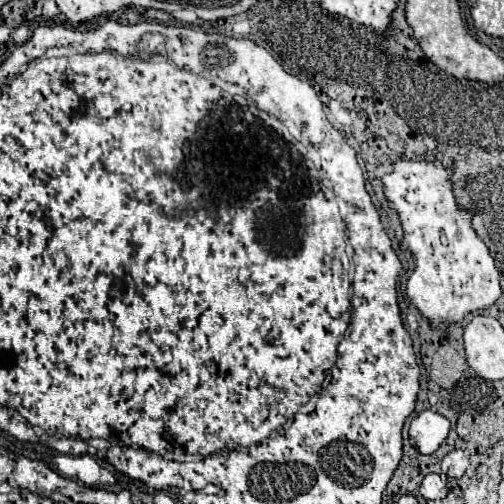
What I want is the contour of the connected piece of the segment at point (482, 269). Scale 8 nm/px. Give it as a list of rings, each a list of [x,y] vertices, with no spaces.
[[[402,157],[392,163],[392,173],[382,177],[384,195],[390,205],[398,213],[402,231],[404,231],[404,245],[414,257],[414,271],[406,283],[406,295],[410,303],[430,321],[436,329],[446,329],[450,323],[462,321],[468,313],[474,313],[478,309],[490,307],[496,303],[496,299],[502,295],[500,289],[500,273],[496,269],[496,263],[486,247],[486,243],[478,237],[478,233],[472,227],[472,215],[466,209],[460,209],[456,205],[456,197],[452,193],[452,181],[450,181],[450,167],[444,167],[438,159],[426,161],[426,159],[408,159]]]

